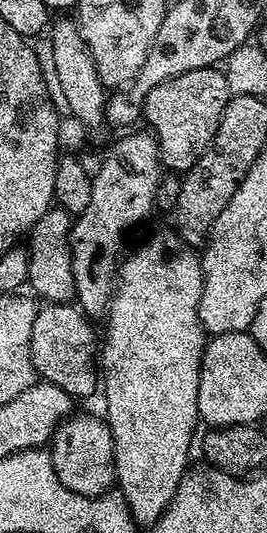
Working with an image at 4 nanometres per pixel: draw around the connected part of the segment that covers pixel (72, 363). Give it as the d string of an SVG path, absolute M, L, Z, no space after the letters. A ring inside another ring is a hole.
M71 302L44 303L33 318L29 350L36 377L53 386L61 386L61 390L73 398L91 396L94 392L96 395L101 384L101 376L97 371L97 340L95 344L95 332L90 323L92 321L83 309Z

